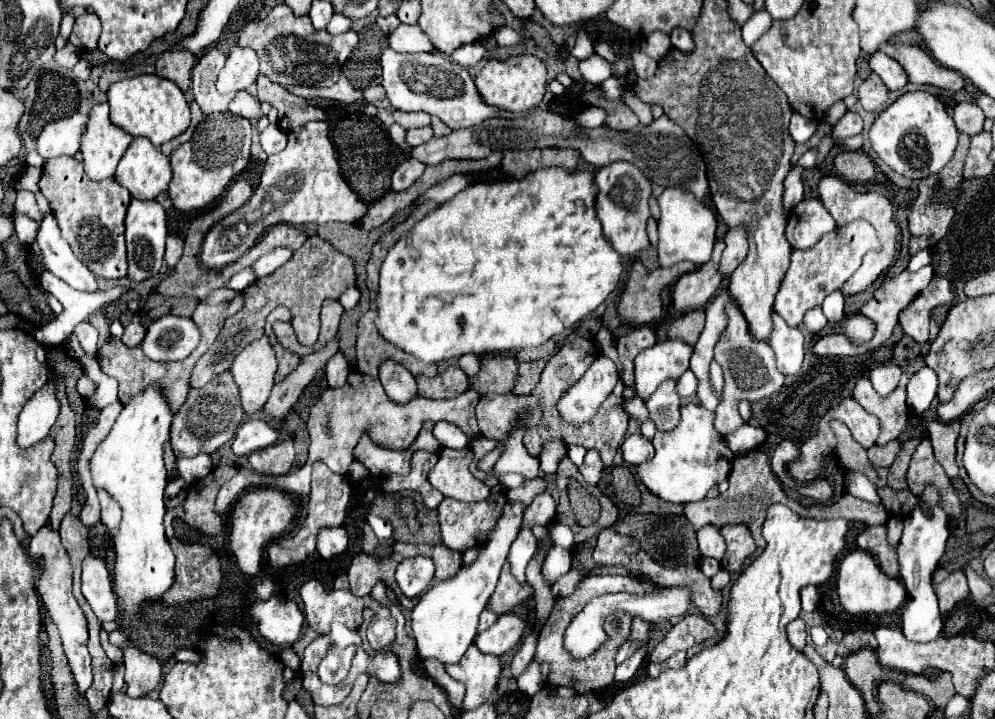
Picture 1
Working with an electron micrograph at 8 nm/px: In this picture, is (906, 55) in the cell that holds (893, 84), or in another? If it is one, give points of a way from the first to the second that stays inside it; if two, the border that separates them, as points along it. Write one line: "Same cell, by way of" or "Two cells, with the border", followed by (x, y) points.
Two cells, with the border (879, 49), (887, 53), (890, 58), (896, 60), (904, 68), (909, 82)

